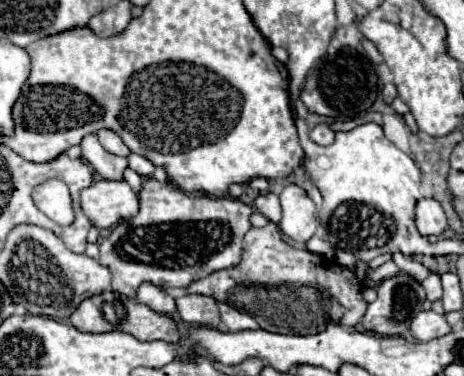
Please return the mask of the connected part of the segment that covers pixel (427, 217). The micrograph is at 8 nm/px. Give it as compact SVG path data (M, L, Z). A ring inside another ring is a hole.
M421 198L417 202L417 228L423 236L443 234L447 230L447 216L435 198Z

